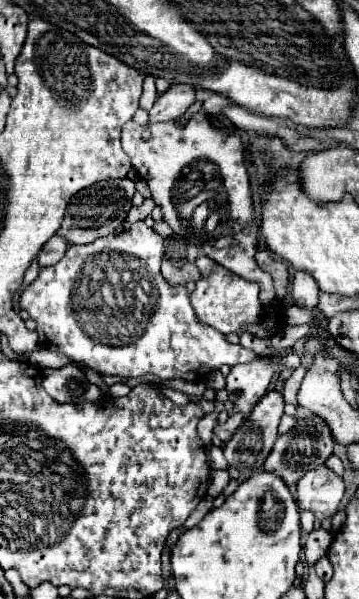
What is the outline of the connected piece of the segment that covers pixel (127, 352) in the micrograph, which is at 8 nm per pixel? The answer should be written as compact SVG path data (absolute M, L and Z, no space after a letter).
M138 221L132 227L96 239L94 243L70 245L66 255L54 267L40 269L38 279L24 289L20 307L26 309L38 323L36 333L42 335L40 345L56 347L64 355L74 361L84 361L90 369L102 375L142 377L156 381L184 379L196 383L204 381L210 371L220 369L222 365L232 367L260 357L256 351L228 343L226 337L210 325L198 323L186 287L168 285L160 275L160 263L162 237L144 221Z

